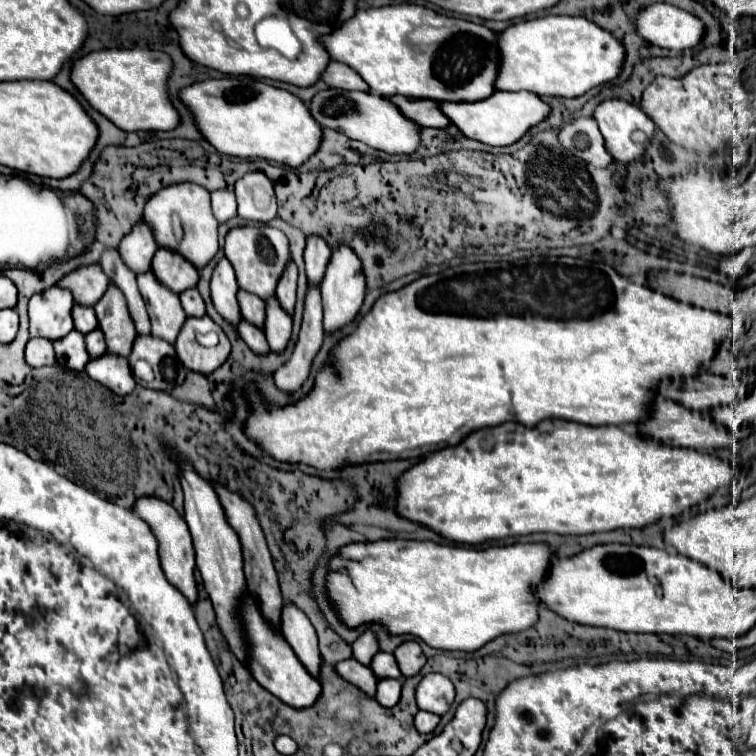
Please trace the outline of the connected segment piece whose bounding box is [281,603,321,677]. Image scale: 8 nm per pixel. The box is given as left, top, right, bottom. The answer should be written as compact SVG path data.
M285 603L281 609L281 633L287 639L287 643L293 647L295 655L305 665L305 669L313 677L317 677L321 665L317 633L309 617L295 603Z

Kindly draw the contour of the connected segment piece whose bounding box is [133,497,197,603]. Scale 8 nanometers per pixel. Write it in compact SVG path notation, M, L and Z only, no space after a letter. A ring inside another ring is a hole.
M139 497L139 501L133 505L133 513L137 513L143 521L151 525L153 535L159 541L159 559L161 567L165 571L165 577L189 599L189 603L195 603L197 599L197 587L195 587L195 551L189 535L189 527L185 519L175 511L175 507L163 499L157 497Z

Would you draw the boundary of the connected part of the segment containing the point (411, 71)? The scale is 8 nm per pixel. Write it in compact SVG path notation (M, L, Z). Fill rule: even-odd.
M401 3L401 5L387 5L387 7L359 11L355 19L351 19L351 23L343 23L343 27L335 31L335 35L327 35L327 51L331 51L331 59L353 67L375 93L385 97L397 95L393 91L403 91L407 97L451 101L453 95L449 93L467 93L467 97L457 97L455 103L483 101L497 91L495 81L501 67L501 49L497 31L473 21L441 15L429 7L415 3ZM423 27L437 31L437 37L427 39L429 43L419 43L415 35Z

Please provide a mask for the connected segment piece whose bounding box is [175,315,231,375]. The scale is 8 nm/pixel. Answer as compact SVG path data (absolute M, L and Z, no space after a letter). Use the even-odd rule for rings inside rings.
M205 315L203 319L191 319L191 317L187 319L187 323L183 325L183 331L179 333L179 339L175 343L175 349L177 349L177 357L181 359L181 363L187 369L209 375L229 357L231 343L225 337L225 333L221 331L221 327L215 325ZM205 331L219 333L219 343L215 347L203 347L195 339L195 333L205 333Z

